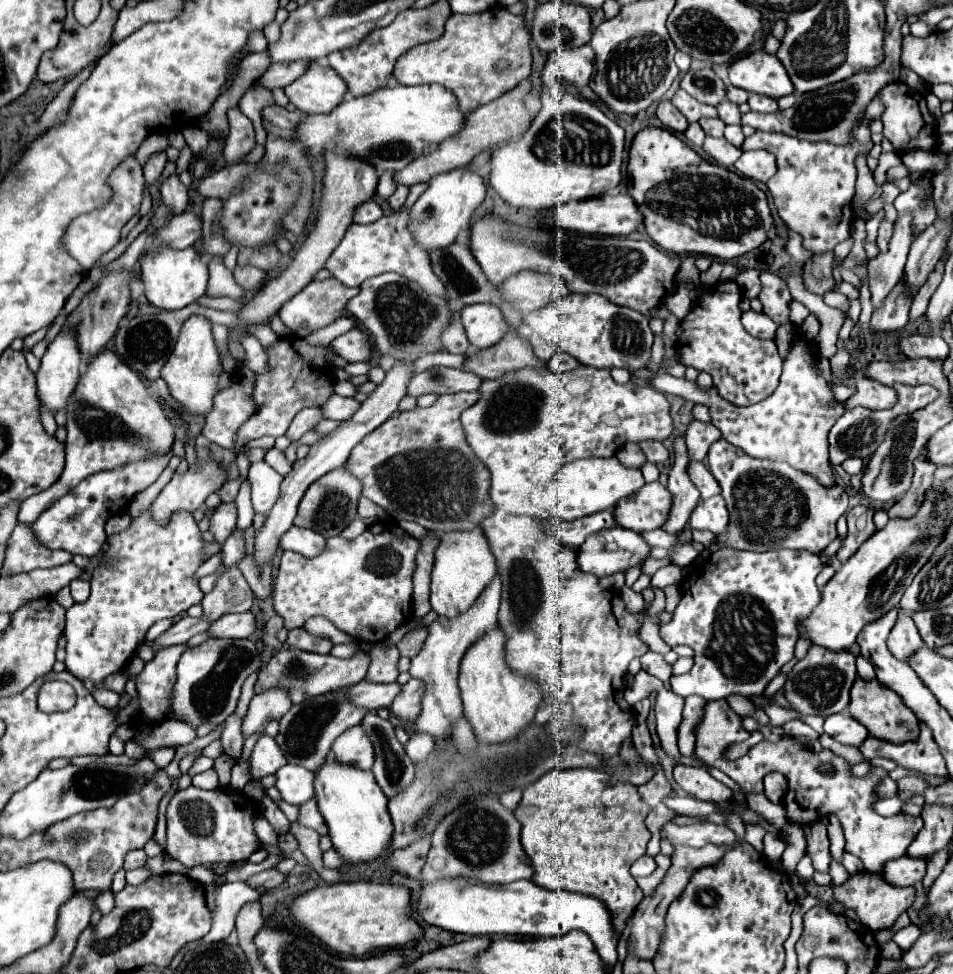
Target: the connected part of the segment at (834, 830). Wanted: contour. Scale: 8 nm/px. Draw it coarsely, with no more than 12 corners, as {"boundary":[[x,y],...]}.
{"boundary":[[836,816],[825,821],[830,854],[842,863],[845,847],[842,826]]}

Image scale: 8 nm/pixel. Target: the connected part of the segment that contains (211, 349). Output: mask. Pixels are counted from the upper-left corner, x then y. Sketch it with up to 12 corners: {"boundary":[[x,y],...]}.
{"boundary":[[190,316],[162,368],[172,398],[208,416],[222,376],[210,322]]}

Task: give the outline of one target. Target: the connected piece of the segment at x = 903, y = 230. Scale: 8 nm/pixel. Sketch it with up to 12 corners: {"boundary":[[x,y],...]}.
{"boundary":[[896,216],[888,252],[868,260],[874,308],[900,282],[912,216]]}

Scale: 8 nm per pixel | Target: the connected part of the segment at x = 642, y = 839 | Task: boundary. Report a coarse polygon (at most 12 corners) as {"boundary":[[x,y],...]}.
{"boundary":[[594,768],[550,770],[514,810],[532,880],[606,904],[640,888],[650,808]]}

